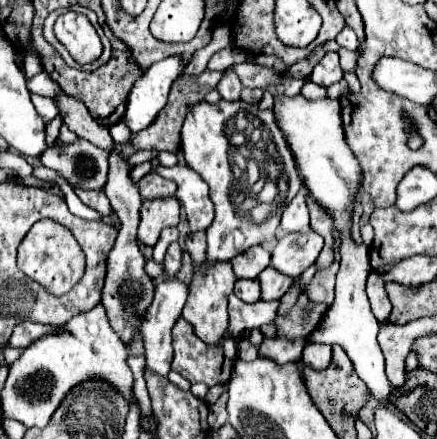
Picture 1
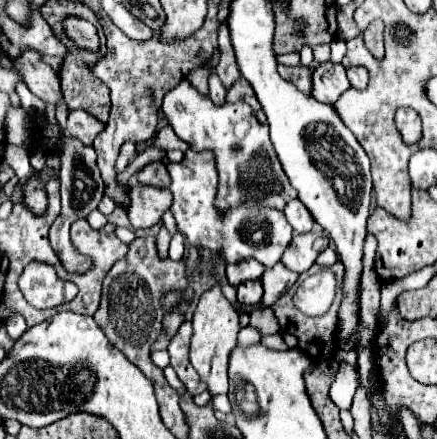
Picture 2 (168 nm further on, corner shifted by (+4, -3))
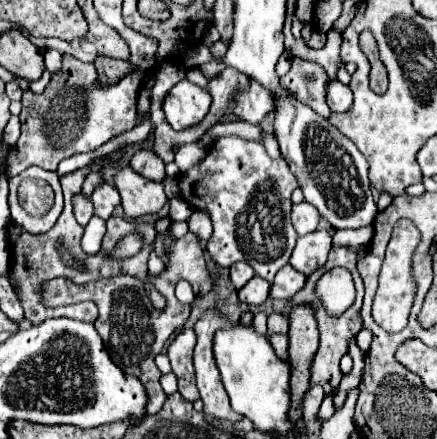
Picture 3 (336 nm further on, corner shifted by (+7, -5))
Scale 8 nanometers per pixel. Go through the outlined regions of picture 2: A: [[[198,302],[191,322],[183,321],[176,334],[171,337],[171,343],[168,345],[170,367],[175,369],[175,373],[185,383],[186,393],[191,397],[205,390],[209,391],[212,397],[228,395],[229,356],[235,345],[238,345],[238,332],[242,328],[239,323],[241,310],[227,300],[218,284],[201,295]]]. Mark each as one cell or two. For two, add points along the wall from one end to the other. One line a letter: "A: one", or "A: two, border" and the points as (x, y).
A: two, border (191, 321), (192, 333), (189, 341), (189, 361), (207, 389)

